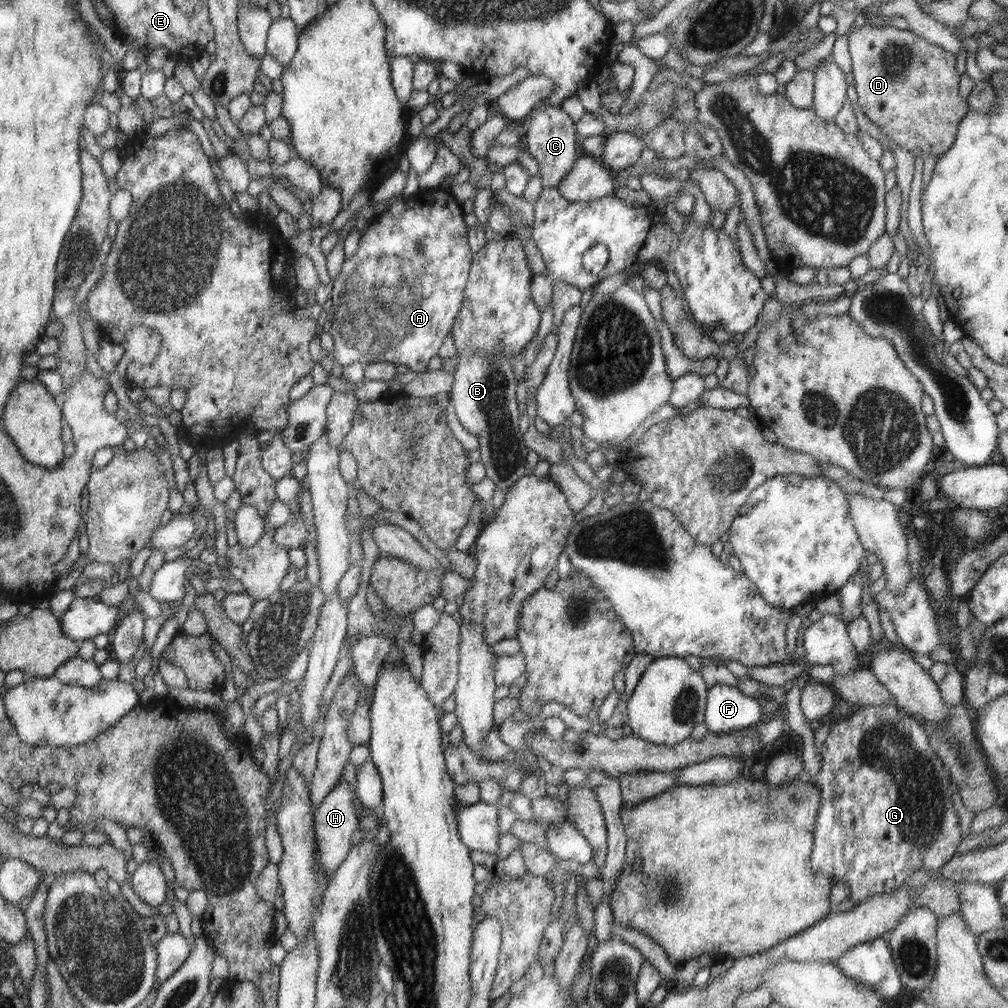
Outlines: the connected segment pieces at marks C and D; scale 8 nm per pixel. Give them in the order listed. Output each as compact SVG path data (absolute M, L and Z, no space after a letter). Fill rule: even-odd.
M540 101L530 111L530 124L526 132L528 151L539 164L539 175L542 178L542 188L557 187L559 182L575 168L578 160L578 144L576 144L576 124L564 112L562 107L554 107Z
M866 24L856 27L848 36L852 59L852 74L862 111L887 135L890 141L906 147L912 154L921 152L923 162L930 155L943 156L951 148L958 130L958 123L970 111L966 98L960 96L958 84L961 74L954 67L956 56L911 30L893 26L876 27Z

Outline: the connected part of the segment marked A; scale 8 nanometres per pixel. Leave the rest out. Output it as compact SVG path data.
M438 188L419 189L410 196L404 196L402 201L392 203L384 212L376 215L369 222L361 225L361 238L358 243L358 250L343 262L341 272L333 281L331 291L332 306L330 307L330 318L326 324L327 329L334 339L334 357L342 367L362 363L365 366L376 362L392 362L394 365L404 365L410 371L422 373L427 369L427 365L432 357L435 357L442 347L444 338L451 333L452 325L456 321L458 313L462 308L462 298L464 298L464 289L468 282L470 267L472 264L472 252L466 240L468 226L464 222L464 213L460 204L450 196L450 192L438 192Z

